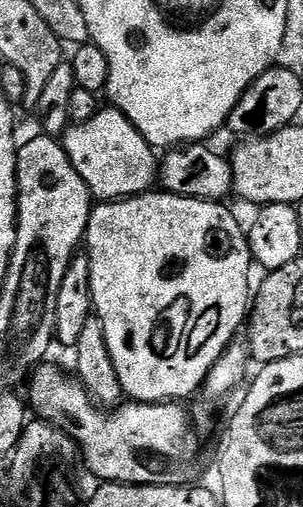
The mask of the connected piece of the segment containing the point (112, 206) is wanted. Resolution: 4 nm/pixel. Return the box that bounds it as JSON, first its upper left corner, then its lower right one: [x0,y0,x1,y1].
[84,191,254,403]

